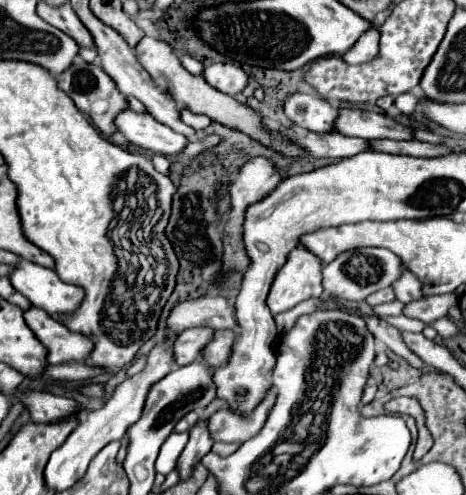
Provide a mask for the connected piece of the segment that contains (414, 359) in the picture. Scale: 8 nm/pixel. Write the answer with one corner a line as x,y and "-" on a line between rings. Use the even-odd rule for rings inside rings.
356,314
356,316
360,316
366,322
368,330
374,334
377,351
385,350
386,347
386,349
396,352
398,356
406,358
414,368
418,368
422,372
430,372
432,370
416,354
412,354
412,350
402,342
401,331
397,328
390,326
388,322
380,320
380,318
376,318
376,316
362,316
362,314

